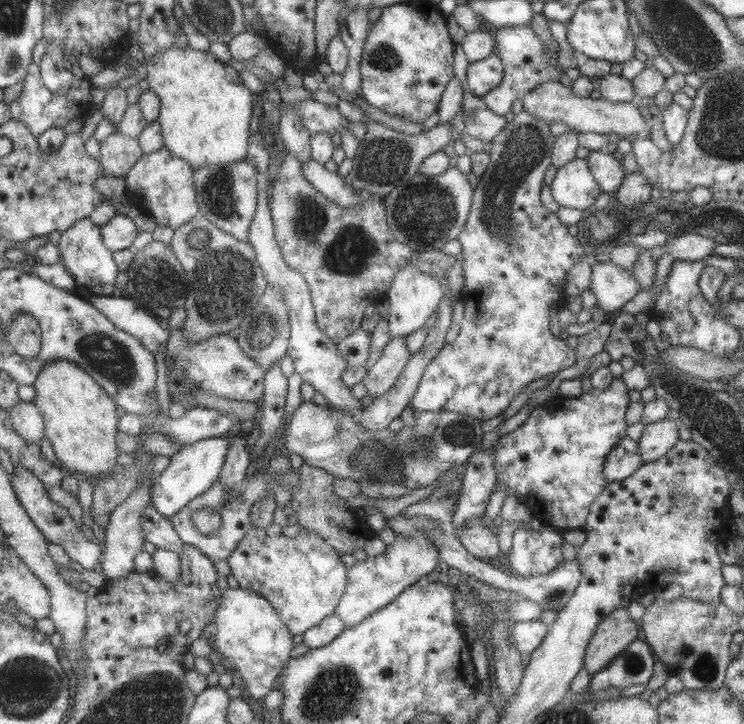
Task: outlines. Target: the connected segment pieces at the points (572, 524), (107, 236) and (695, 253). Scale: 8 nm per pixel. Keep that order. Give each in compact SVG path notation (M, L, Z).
M620 377L613 378L609 387L603 391L592 389L579 397L555 395L547 410L534 407L521 425L502 434L494 443L496 477L506 484L506 488L513 488L515 496L532 508L533 515L543 518L543 527L583 528L591 503L603 492L609 481L603 472L606 456L625 437L625 409L629 403L629 387L628 377Z
M118 213L102 227L104 244L114 254L126 249L132 249L137 238L137 223L126 214Z
M683 234L677 238L669 238L663 245L665 254L669 254L673 261L677 260L702 260L712 255L715 248L715 240L701 236L700 234Z

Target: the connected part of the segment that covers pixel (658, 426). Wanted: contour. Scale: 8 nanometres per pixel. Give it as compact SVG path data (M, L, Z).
M661 419L646 424L638 441L639 454L643 462L655 461L669 452L677 442L677 420Z

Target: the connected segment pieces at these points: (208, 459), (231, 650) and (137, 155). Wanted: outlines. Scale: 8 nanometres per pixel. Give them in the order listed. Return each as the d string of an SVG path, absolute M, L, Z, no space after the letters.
M216 436L186 445L178 454L172 456L165 472L155 478L152 500L154 507L172 519L192 500L210 490L220 480L231 445L231 438Z
M227 588L221 596L221 605L217 611L214 651L227 658L240 672L250 696L259 700L275 688L275 682L291 661L291 652L295 648L293 634L277 613L274 605L257 592Z
M118 130L101 142L103 176L126 178L131 168L144 156L139 138L129 138Z

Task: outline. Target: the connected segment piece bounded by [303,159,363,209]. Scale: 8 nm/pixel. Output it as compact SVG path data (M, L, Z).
M308 160L307 164L303 166L305 179L329 200L333 200L348 209L363 202L359 199L359 194L357 194L361 190L349 187L346 178L341 178L337 172L329 172L318 160Z

